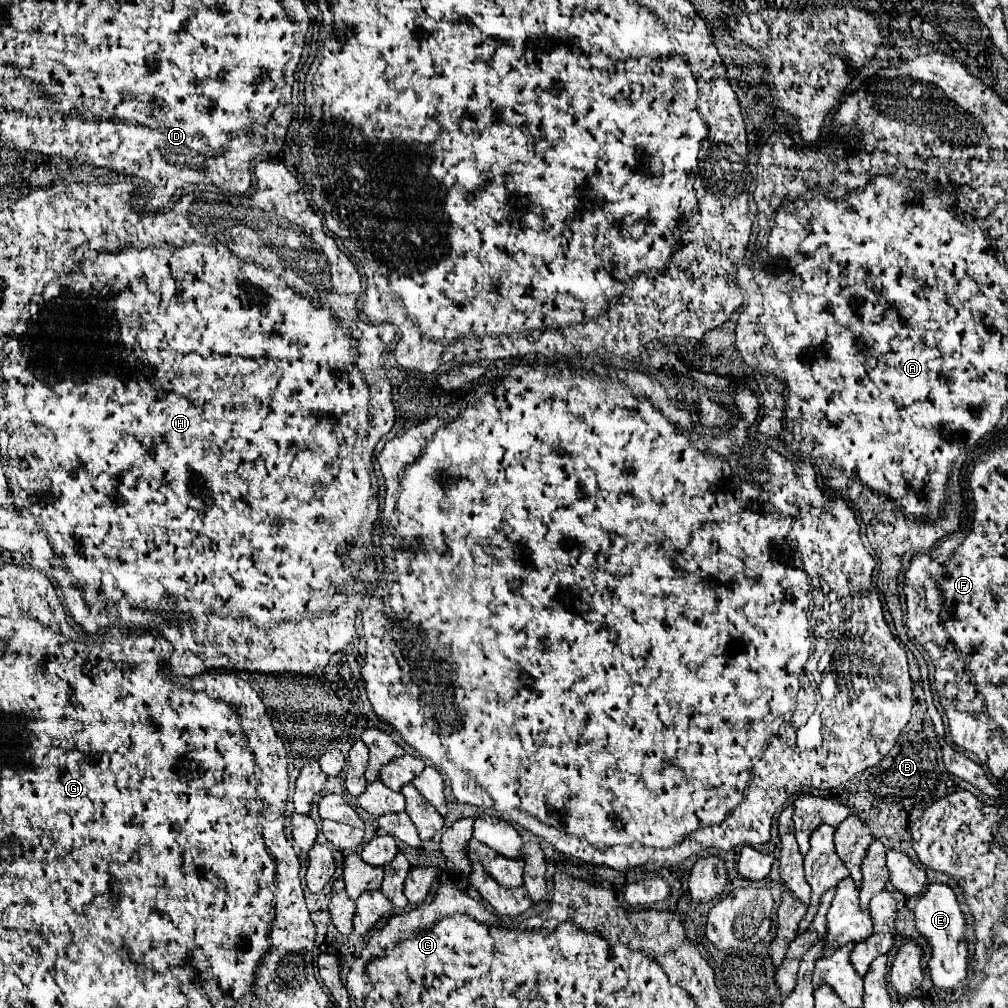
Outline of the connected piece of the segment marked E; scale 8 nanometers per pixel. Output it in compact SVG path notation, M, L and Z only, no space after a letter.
M933 883L915 905L915 925L931 943L929 973L935 987L955 987L967 977L969 947L965 937L965 913L961 911L959 899L947 883Z

